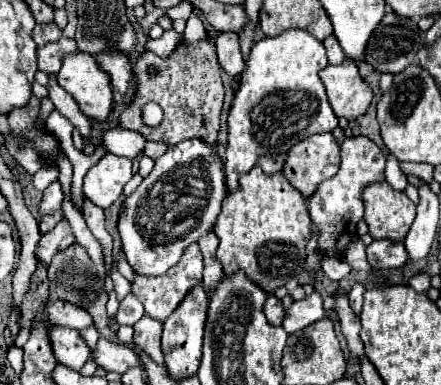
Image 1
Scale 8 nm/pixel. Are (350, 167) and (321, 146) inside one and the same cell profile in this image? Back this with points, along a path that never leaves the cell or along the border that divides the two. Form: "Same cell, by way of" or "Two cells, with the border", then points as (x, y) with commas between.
Two cells, with the border (307, 198), (310, 198), (323, 182), (334, 177), (339, 171), (341, 163), (340, 146)

